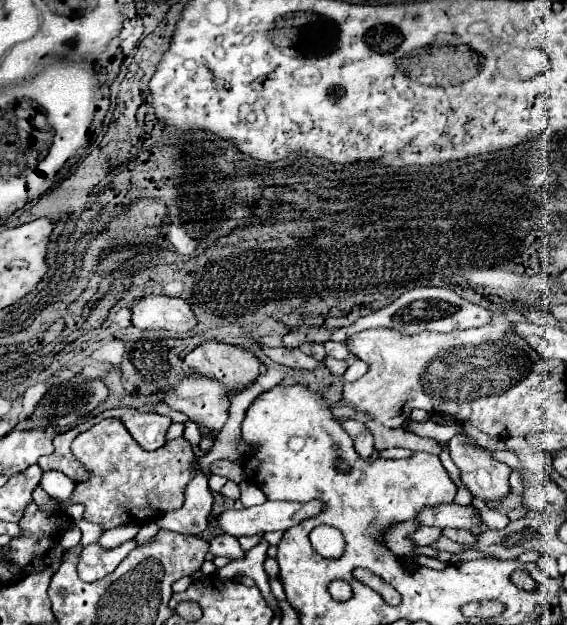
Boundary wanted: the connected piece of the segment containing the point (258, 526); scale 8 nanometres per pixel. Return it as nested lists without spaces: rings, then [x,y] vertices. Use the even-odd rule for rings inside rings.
[[[322,500],[310,502],[264,502],[260,506],[244,510],[228,510],[218,518],[222,532],[240,536],[266,534],[270,530],[288,530],[304,520],[310,520],[324,512]]]

